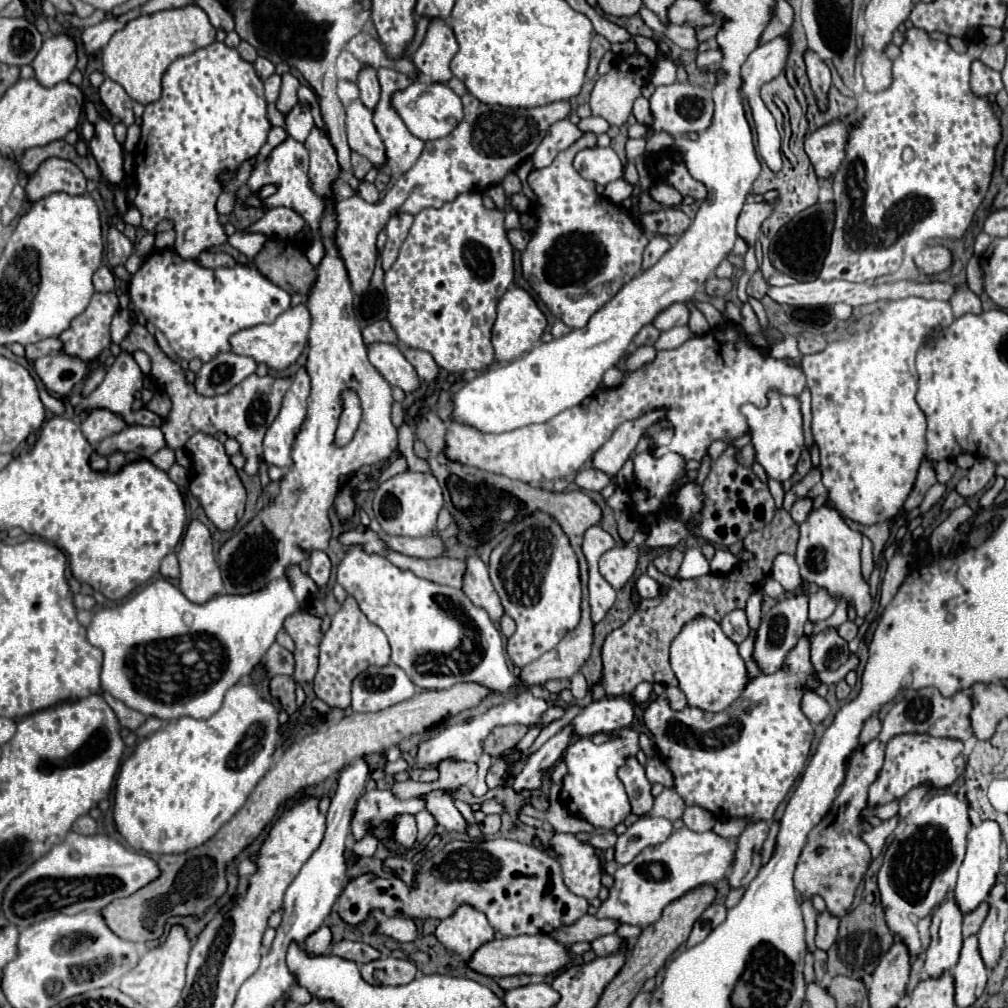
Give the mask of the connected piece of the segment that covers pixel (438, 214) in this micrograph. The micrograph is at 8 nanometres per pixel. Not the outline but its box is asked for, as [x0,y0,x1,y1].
[384,193,514,373]

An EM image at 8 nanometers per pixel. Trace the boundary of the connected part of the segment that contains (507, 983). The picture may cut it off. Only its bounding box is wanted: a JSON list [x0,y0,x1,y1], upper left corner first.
[498,975,530,989]

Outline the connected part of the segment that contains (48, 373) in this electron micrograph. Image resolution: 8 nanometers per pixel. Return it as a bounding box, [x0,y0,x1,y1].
[34,353,90,395]

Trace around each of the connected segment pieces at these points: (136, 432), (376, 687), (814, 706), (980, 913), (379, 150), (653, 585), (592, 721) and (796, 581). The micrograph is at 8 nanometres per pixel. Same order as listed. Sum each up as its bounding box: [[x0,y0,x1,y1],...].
[[96,427,166,459],[352,663,416,713],[802,691,830,723],[962,903,988,937],[344,99,384,167],[636,575,662,599],[574,699,634,735],[772,553,802,593]]

